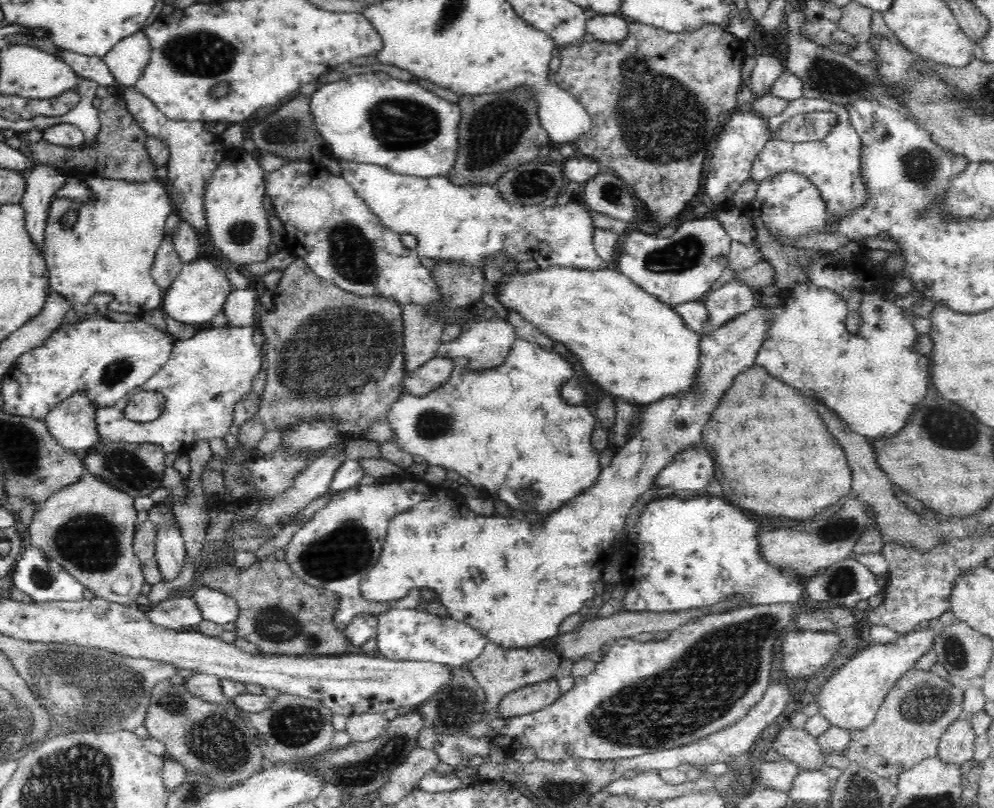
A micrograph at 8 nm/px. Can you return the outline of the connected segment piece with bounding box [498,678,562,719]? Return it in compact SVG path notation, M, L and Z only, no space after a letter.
M555 678L527 685L510 692L500 701L498 714L500 718L508 719L533 714L538 710L543 710L546 706L551 706L560 696L562 694Z

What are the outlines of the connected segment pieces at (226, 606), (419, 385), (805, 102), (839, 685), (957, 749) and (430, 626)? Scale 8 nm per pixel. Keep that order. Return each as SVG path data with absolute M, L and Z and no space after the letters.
M210 587L195 590L194 601L202 611L203 620L216 624L230 624L238 620L238 603L234 597L224 594L221 590Z
M440 356L432 358L402 382L403 389L410 395L422 397L436 390L440 384L448 382L452 368L454 368L454 359Z
M804 96L788 102L788 106L775 117L768 119L768 130L776 132L782 128L784 122L794 118L796 114L804 112L833 112L837 117L837 123L832 130L822 139L810 142L788 142L774 135L766 142L762 152L752 164L751 178L756 182L762 182L764 178L778 174L782 171L796 171L804 174L810 181L816 184L820 196L829 211L829 224L832 221L842 220L846 214L860 210L868 200L866 185L862 180L861 173L861 138L852 126L849 112L844 105L836 104L824 98L806 98Z
M940 625L933 629L922 628L900 635L888 644L871 643L850 661L843 664L835 675L825 683L816 697L819 714L822 714L831 726L852 730L865 730L875 722L875 717L889 691L898 680L915 668L916 662L934 646Z
M960 718L946 728L939 740L939 756L944 764L961 766L975 756L977 736L971 720Z
M401 609L381 612L377 624L377 649L383 657L395 661L430 661L451 667L463 667L482 654L486 635L450 615L444 618L417 609Z

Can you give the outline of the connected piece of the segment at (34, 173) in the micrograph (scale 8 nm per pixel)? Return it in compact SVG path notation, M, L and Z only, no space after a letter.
M36 164L26 178L22 207L26 212L26 229L41 254L46 250L45 229L54 193L65 185L68 178L59 168Z

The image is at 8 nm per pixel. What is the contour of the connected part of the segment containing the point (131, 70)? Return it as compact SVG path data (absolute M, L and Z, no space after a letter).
M145 29L123 38L104 56L118 86L133 86L150 60L150 39Z

